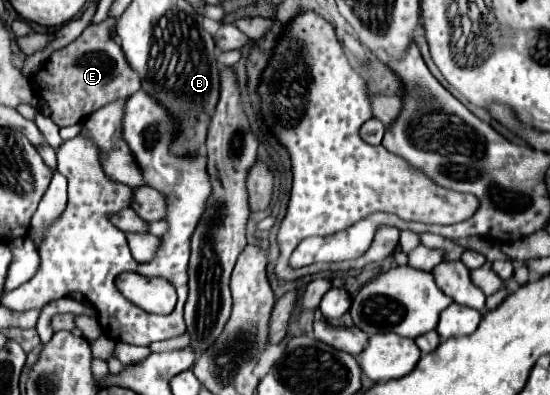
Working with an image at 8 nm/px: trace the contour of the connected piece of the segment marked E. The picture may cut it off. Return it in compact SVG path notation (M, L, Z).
M108 17L100 25L88 25L84 33L66 45L60 51L54 51L48 63L30 79L34 89L40 87L40 97L50 105L52 109L52 121L58 127L76 125L88 117L88 113L94 113L96 109L118 101L128 99L136 91L140 91L140 77L128 69L126 57L112 37L112 27L116 21Z

